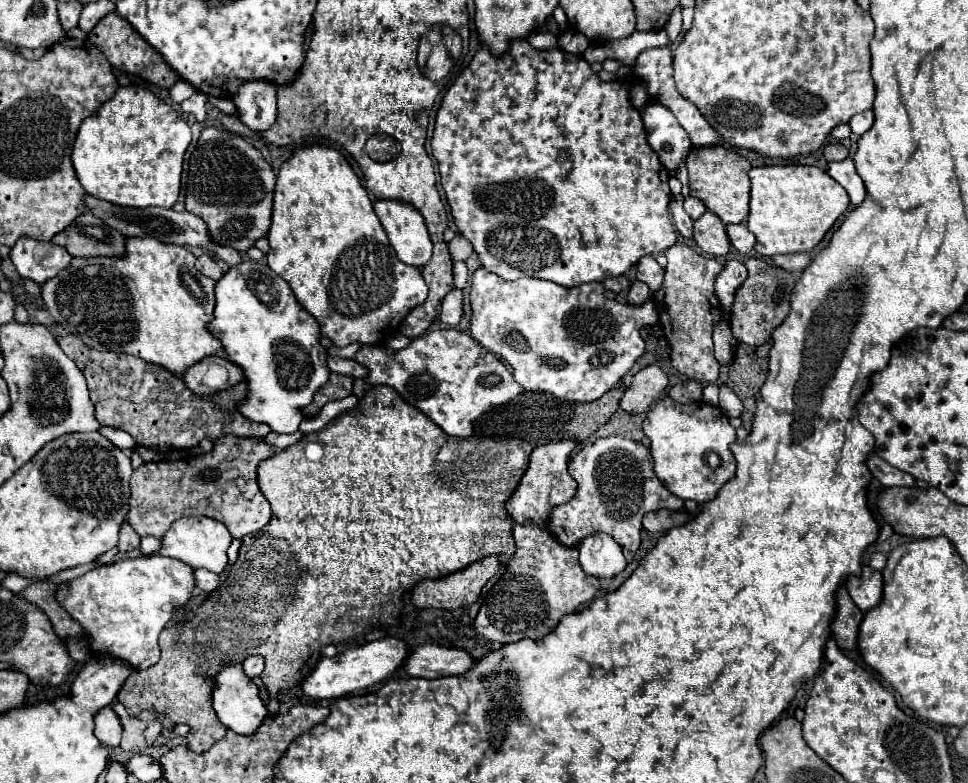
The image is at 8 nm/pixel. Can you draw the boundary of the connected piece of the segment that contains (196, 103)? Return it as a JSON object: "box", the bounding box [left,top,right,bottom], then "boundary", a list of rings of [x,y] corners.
{"box":[180,90,208,122],"boundary":[[[196,90],[192,98],[188,98],[186,102],[180,104],[180,108],[186,116],[194,116],[198,122],[204,122],[207,117],[206,100],[208,100],[208,96],[204,96],[202,92]]]}

